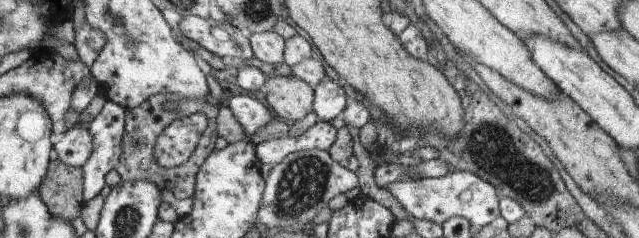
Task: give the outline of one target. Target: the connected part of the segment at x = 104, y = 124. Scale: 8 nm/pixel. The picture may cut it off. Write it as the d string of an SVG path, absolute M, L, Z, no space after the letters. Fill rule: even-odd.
M107 99L101 112L92 119L89 125L89 131L92 135L94 148L90 158L87 160L83 168L84 184L82 185L83 204L91 201L96 195L101 193L101 189L105 187L105 174L114 169L120 160L122 152L122 139L125 133L127 110L122 105L117 105L115 102Z

